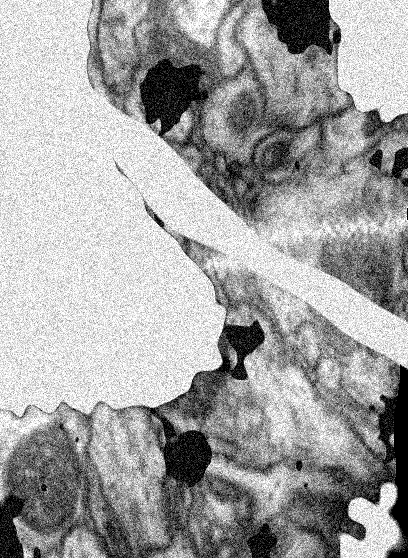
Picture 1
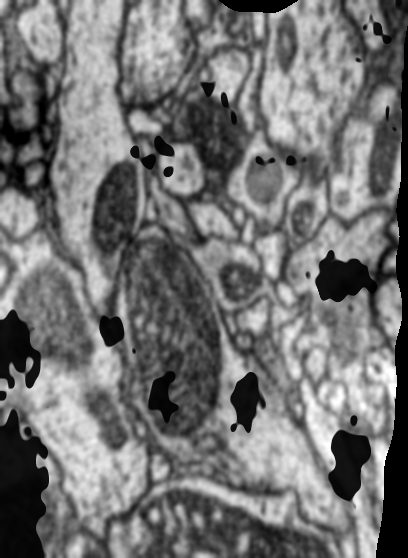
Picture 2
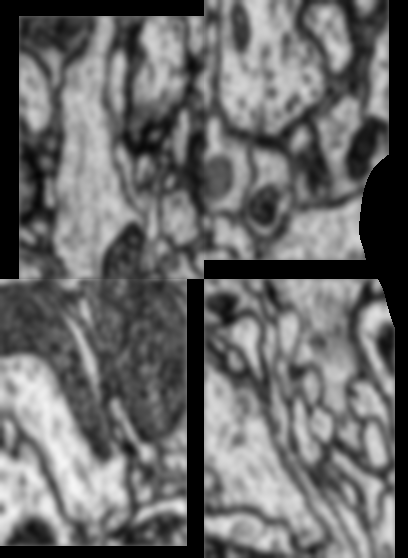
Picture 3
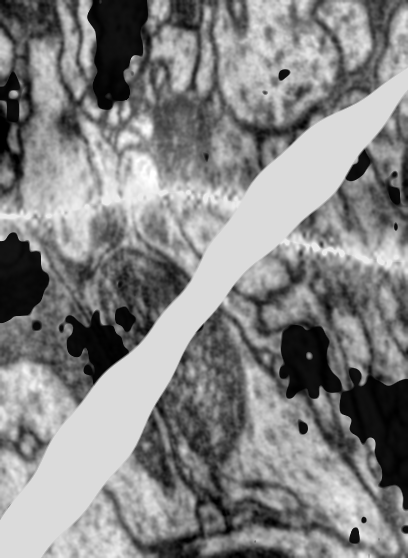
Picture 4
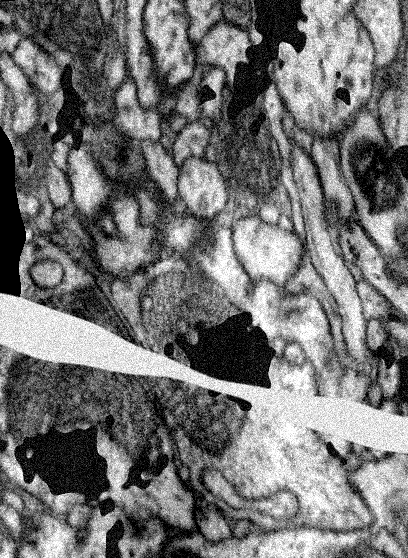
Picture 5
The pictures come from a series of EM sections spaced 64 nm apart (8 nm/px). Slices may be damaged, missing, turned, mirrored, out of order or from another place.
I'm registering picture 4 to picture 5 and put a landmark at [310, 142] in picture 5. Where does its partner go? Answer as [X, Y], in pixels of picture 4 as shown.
[256, 138]

